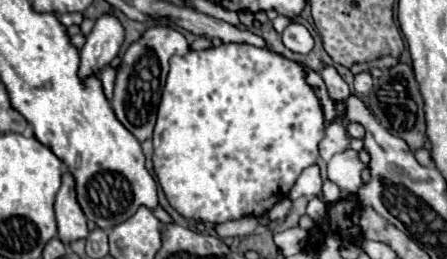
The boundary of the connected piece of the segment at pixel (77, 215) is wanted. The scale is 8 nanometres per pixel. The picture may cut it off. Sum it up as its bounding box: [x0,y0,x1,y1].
[55,171,89,243]

